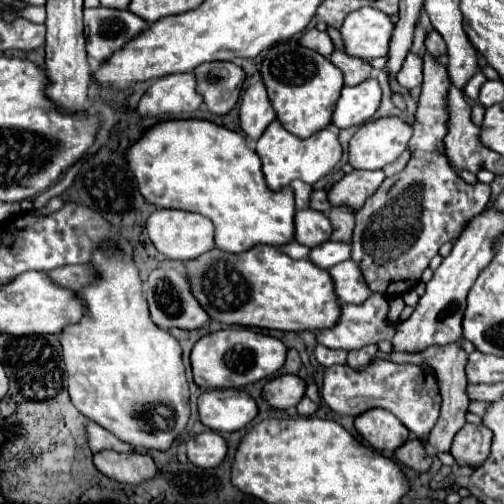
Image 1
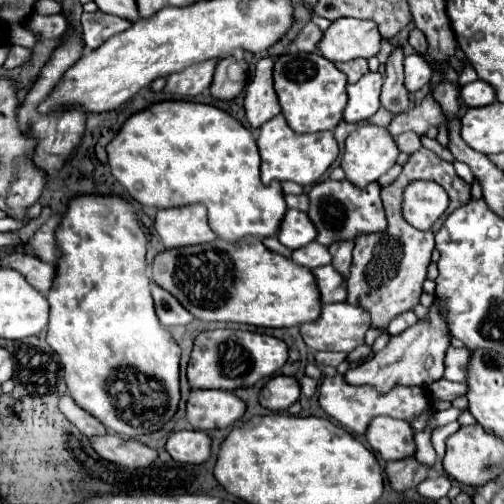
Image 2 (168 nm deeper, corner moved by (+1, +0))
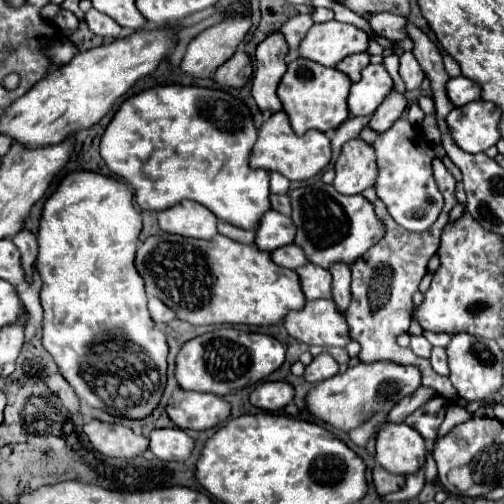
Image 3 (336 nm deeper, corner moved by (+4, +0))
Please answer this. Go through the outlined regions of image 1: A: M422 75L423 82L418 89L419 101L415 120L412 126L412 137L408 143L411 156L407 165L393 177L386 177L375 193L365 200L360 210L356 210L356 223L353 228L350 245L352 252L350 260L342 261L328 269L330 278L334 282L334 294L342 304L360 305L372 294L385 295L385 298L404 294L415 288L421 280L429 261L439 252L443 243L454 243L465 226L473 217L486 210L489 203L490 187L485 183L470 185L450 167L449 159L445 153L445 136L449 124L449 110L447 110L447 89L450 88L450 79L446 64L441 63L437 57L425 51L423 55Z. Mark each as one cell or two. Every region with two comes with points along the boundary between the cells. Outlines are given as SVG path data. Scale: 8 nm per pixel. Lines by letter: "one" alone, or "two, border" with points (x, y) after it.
A: two, border (350, 260), (361, 271), (365, 284), (374, 293)

